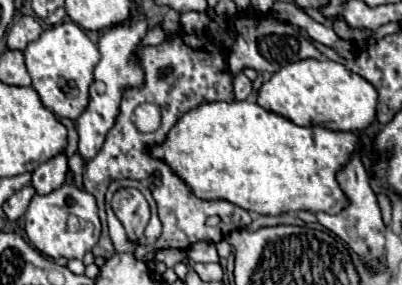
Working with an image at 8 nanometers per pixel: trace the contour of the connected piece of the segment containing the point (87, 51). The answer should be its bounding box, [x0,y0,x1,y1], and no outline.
[23,22,101,120]

